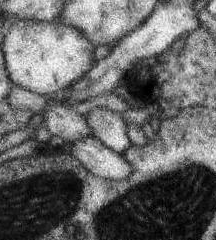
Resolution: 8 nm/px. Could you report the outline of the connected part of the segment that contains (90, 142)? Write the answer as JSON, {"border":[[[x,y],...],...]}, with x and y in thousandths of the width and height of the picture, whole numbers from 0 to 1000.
{"border":[[[426,558],[319,600],[324,646],[361,667],[444,738],[569,750],[597,738],[611,700],[565,642],[491,613]]]}

